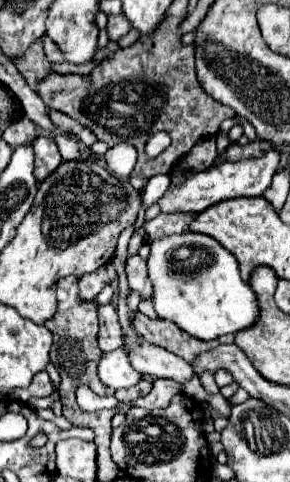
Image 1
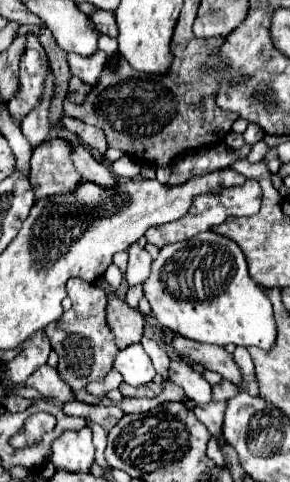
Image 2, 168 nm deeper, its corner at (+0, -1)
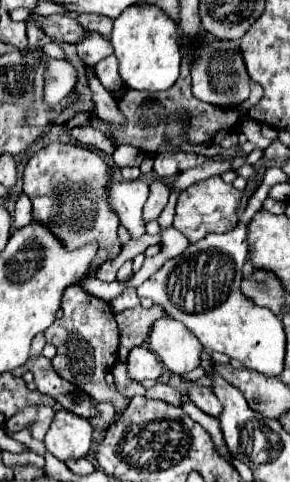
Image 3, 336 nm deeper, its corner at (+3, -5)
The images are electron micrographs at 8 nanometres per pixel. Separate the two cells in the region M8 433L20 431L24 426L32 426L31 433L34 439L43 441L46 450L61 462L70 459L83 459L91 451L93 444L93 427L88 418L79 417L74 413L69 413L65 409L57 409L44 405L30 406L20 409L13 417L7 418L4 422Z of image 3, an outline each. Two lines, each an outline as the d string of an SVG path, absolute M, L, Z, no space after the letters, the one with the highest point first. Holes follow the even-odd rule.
M44 405L30 406L20 409L13 417L4 422L8 433L20 431L24 426L32 426L31 433L34 439L44 441L44 436L51 428L56 409Z
M57 407L43 443L47 452L61 462L83 459L91 451L93 431L88 418Z

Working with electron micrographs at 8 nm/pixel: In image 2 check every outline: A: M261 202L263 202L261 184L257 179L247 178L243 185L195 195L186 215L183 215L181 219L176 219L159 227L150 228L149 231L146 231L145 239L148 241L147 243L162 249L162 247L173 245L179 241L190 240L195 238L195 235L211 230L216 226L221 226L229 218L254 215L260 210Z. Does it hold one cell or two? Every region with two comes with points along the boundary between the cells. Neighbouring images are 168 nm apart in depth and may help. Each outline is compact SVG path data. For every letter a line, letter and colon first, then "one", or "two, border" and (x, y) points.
A: one

